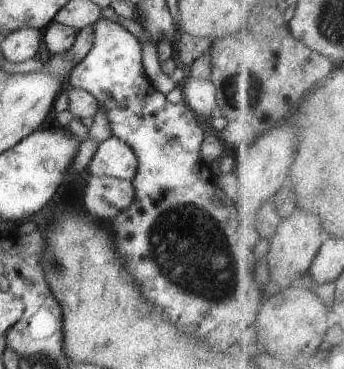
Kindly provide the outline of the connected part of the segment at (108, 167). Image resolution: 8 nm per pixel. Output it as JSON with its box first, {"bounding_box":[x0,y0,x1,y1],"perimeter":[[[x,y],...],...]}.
{"bounding_box":[87,136,140,182],"perimeter":[[[111,136],[99,142],[87,167],[92,175],[106,175],[131,182],[139,166],[140,162],[132,147],[122,139]]]}

